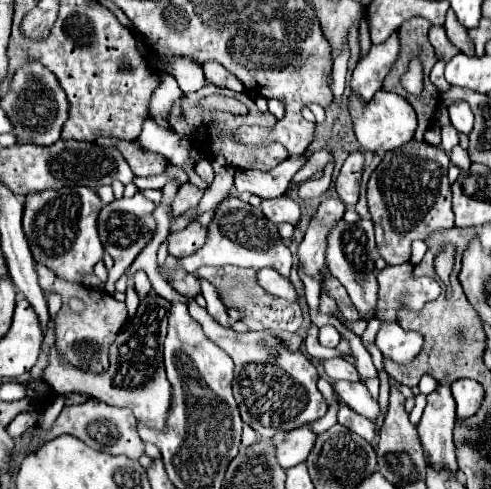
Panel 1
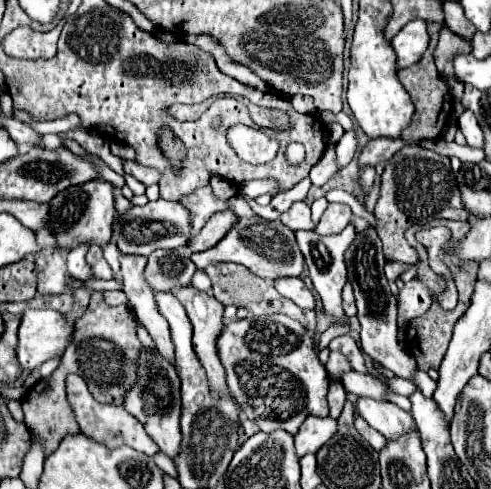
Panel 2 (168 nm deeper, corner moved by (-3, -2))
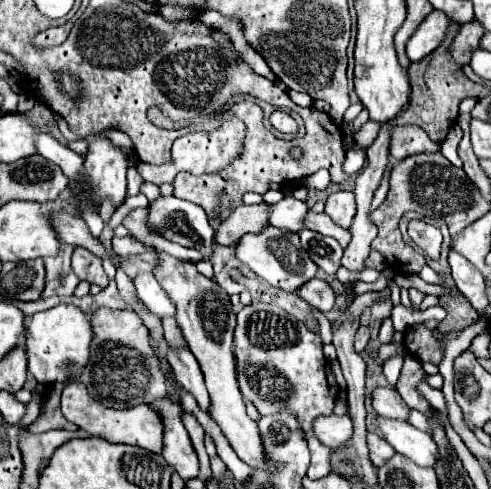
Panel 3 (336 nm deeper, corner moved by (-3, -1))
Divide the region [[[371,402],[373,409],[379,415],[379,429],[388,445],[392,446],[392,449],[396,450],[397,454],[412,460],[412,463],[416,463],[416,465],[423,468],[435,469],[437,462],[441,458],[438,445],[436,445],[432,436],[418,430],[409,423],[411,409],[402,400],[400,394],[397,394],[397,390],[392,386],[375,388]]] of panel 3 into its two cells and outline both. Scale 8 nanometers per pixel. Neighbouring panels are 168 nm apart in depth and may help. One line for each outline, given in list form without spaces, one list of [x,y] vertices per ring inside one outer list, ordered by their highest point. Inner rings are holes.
[[[394,387],[375,388],[371,402],[379,417],[409,421],[411,409]]]
[[[378,417],[383,437],[400,454],[423,468],[435,469],[441,455],[433,437],[409,423]]]

